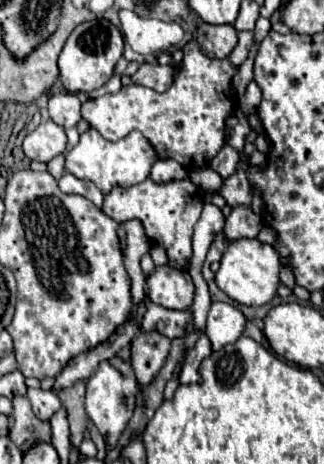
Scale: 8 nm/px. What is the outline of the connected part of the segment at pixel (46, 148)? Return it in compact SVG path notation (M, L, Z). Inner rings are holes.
M53 120L41 122L31 134L23 140L23 152L29 160L37 162L49 162L51 158L65 152L67 136L61 126L57 126Z

